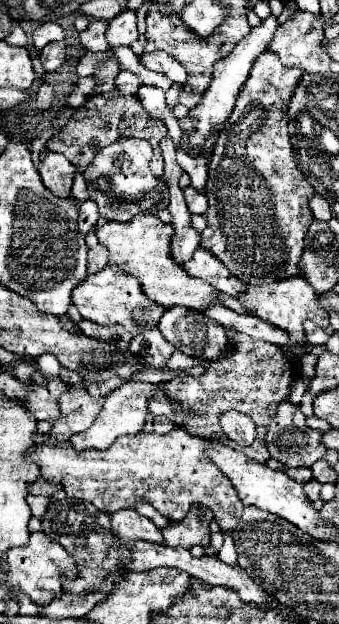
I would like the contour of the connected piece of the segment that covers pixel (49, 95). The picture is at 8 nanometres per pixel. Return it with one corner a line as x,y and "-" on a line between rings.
43,82
41,88
39,88
37,94
35,94
35,106
37,106
39,110
49,110
49,108
53,106
53,98
55,98
55,94
53,94
51,84

